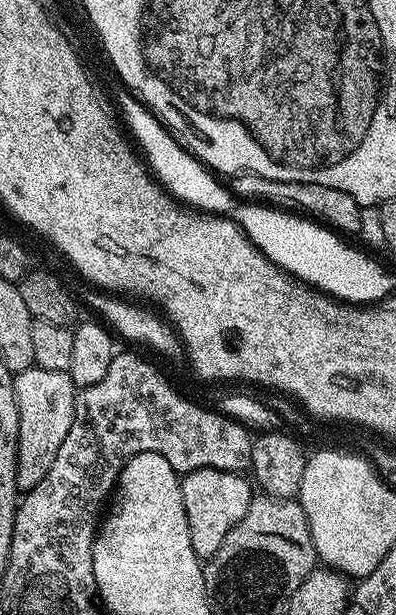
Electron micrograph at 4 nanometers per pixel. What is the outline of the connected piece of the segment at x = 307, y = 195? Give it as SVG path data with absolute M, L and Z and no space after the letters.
M245 173L231 176L230 190L241 201L263 203L279 207L281 211L290 211L311 217L315 222L323 223L325 227L337 233L343 233L345 236L354 234L360 227L362 204L354 201L354 197L350 197L350 193L342 193L342 189L330 189L330 185L303 183L302 181L283 183Z

